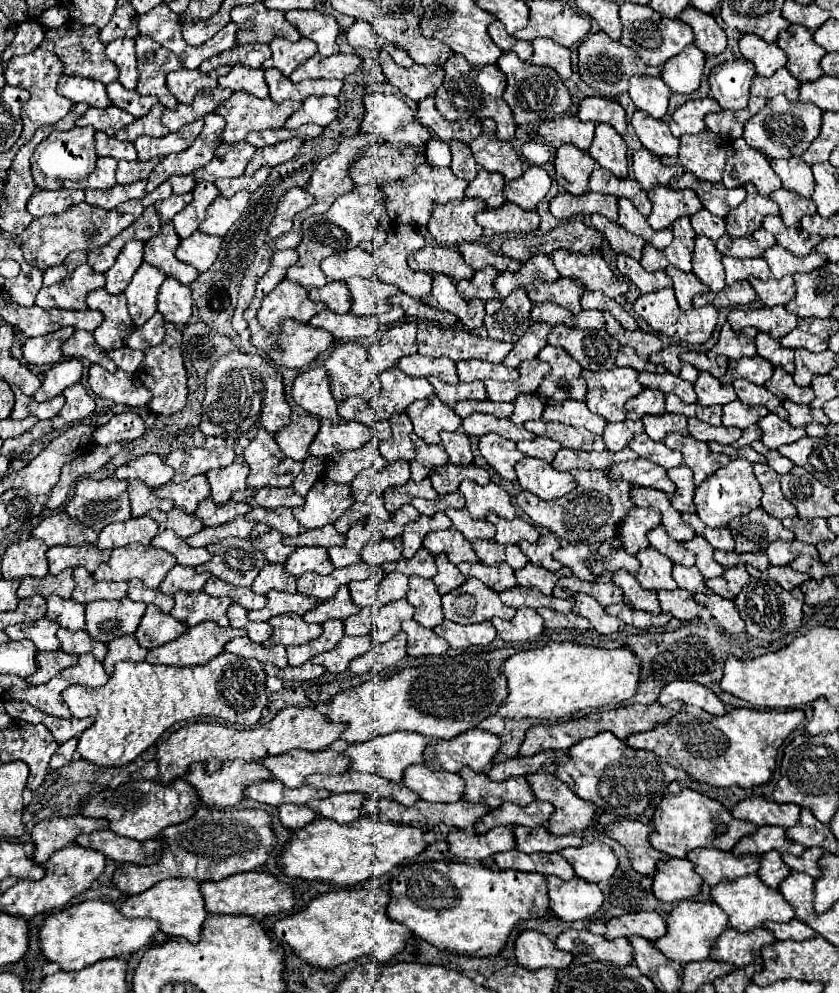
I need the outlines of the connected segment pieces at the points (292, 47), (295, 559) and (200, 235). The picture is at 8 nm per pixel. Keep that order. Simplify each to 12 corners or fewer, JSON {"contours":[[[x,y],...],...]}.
{"contours":[[[275,37],[263,69],[277,67],[289,77],[317,53],[305,37],[295,43]],[[297,547],[285,569],[295,577],[309,571],[329,575],[325,547]],[[193,231],[175,257],[205,273],[217,259],[219,235]]]}

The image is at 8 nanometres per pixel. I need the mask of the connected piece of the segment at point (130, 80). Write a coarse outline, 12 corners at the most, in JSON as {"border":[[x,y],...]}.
{"border":[[135,41],[107,45],[107,57],[119,69],[119,83],[133,91],[139,73]]}

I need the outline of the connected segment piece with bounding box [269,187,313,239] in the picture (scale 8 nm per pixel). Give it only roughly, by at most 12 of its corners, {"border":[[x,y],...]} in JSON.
{"border":[[293,187],[277,203],[269,237],[287,233],[295,213],[313,205],[305,187]]}

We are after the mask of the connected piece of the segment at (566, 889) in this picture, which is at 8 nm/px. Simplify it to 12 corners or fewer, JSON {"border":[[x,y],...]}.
{"border":[[549,875],[549,907],[563,921],[595,915],[597,883]]}

